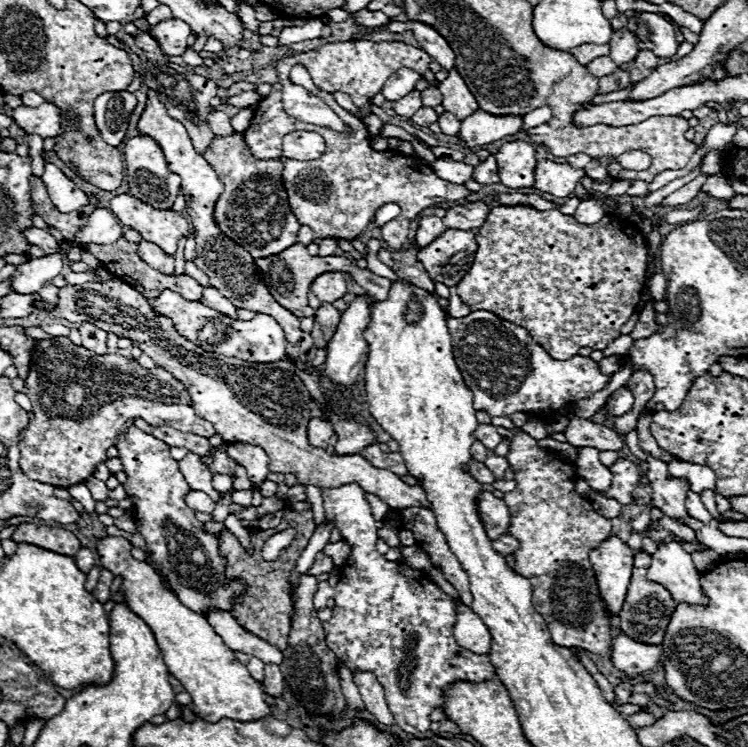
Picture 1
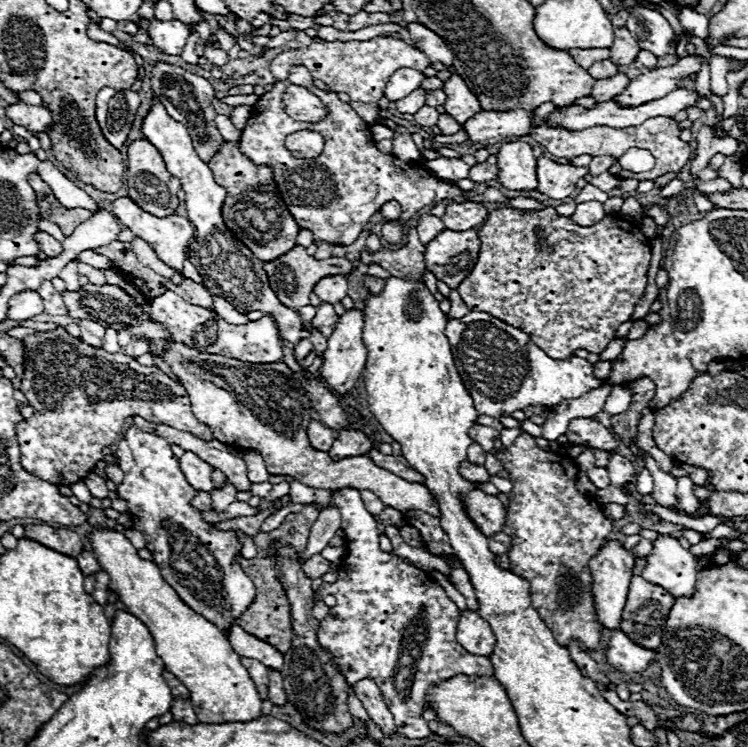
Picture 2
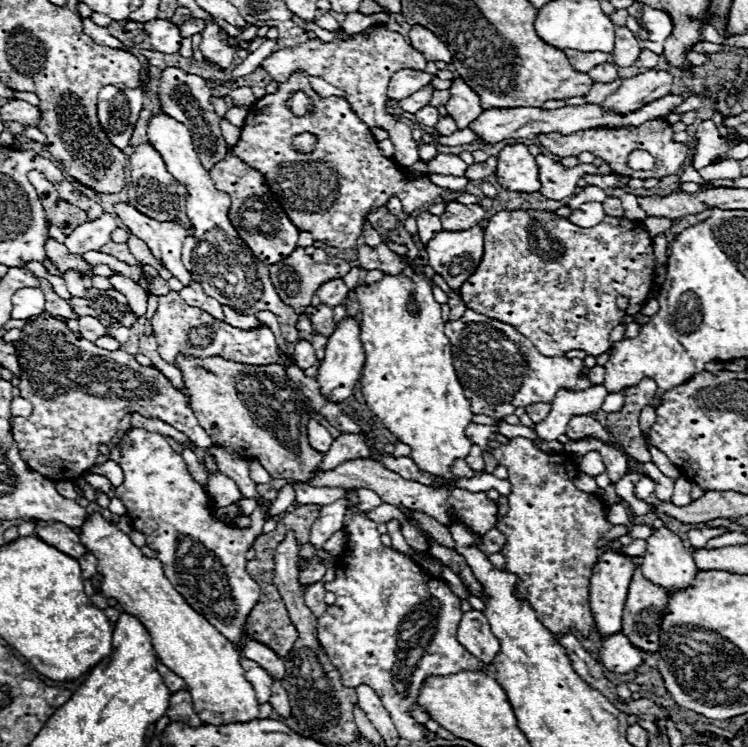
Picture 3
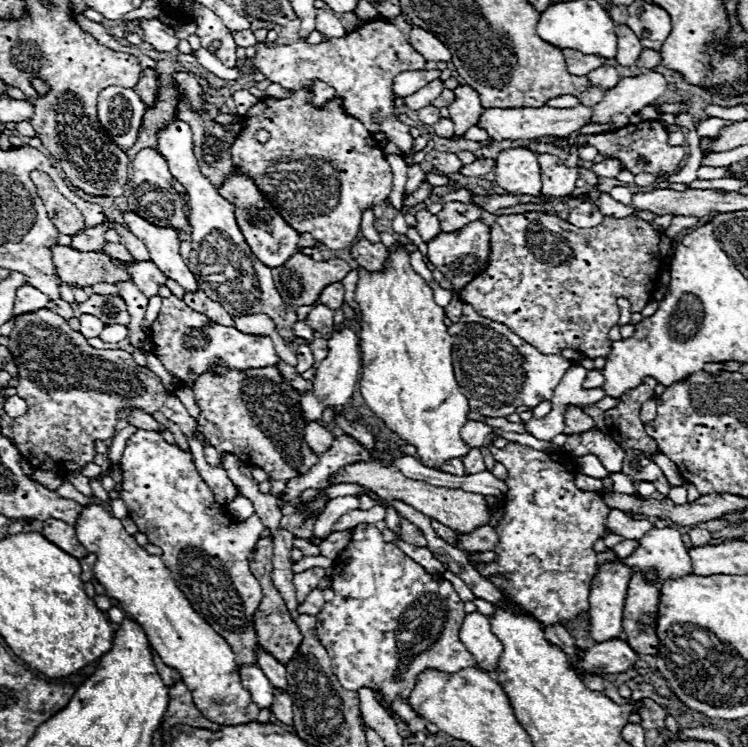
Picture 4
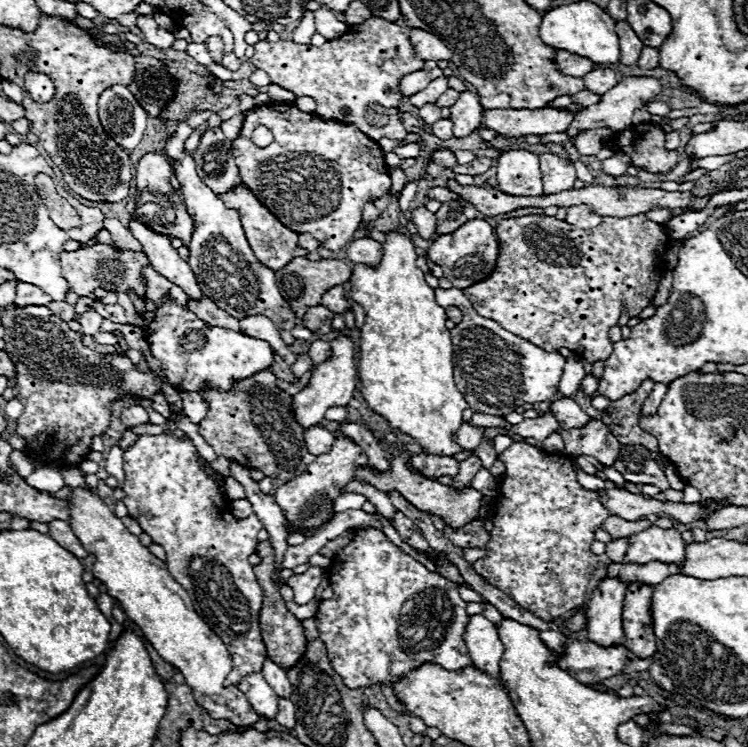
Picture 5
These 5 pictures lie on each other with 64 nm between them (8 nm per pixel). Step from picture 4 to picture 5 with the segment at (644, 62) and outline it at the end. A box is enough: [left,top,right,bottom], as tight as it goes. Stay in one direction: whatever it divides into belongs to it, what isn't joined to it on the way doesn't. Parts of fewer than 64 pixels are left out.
[636,46,658,70]

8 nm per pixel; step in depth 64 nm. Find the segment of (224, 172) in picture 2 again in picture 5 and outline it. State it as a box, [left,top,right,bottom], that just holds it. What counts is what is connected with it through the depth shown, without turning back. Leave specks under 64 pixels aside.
[222,184,298,272]

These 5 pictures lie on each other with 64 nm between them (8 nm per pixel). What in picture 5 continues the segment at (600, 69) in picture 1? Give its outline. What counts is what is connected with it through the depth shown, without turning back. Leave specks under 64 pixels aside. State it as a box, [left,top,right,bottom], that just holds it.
[584,68,618,96]

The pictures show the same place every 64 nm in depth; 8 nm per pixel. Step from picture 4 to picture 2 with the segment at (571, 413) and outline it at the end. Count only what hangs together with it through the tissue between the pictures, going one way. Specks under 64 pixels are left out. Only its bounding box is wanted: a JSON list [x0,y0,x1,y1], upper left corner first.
[566,418,620,450]

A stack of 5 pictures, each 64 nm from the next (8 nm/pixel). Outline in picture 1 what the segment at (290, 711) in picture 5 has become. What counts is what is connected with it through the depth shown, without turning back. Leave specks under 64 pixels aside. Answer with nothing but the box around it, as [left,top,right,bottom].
[264,664,284,698]

